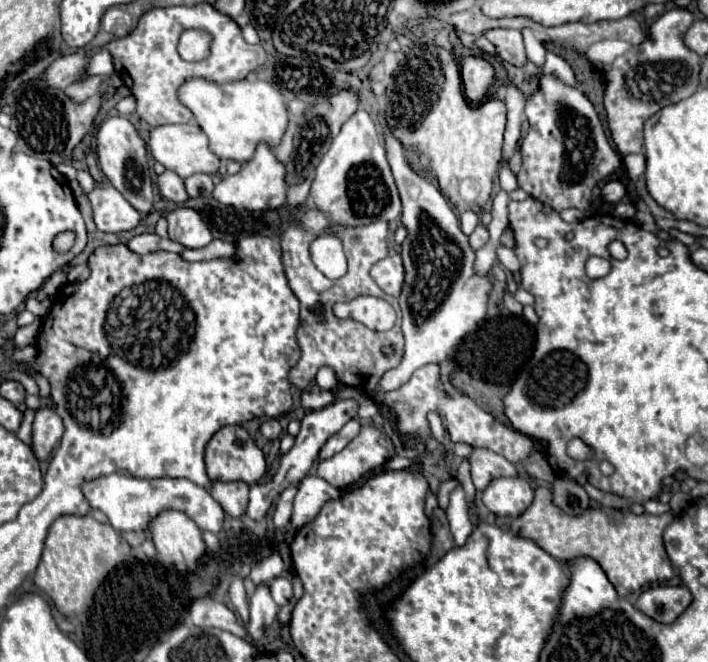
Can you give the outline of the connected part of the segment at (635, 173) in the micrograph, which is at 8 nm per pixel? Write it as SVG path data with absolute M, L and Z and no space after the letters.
M630 153L624 157L624 165L628 169L630 179L636 181L646 171L646 157L644 157L644 153Z

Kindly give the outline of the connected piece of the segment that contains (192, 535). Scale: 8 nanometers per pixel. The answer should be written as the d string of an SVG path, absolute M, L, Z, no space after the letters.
M164 511L150 525L150 535L162 561L172 563L178 571L194 573L206 545L196 523L180 511Z

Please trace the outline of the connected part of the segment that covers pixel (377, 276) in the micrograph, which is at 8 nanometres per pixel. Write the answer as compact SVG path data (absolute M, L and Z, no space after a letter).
M390 255L372 267L372 277L388 295L398 297L404 283L404 267L400 255Z

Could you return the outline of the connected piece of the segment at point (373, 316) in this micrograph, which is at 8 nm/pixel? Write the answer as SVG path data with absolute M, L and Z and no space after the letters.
M356 297L356 301L350 301L350 303L336 303L334 305L334 315L338 319L352 318L378 332L382 331L377 329L392 329L394 323L396 323L396 313L392 309L392 305L378 297Z

